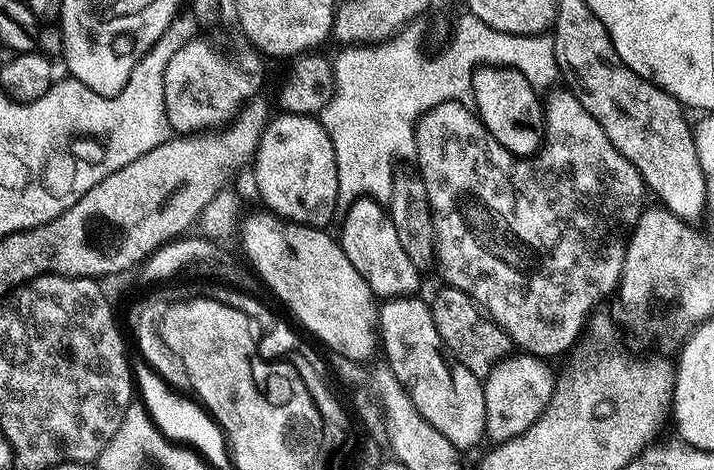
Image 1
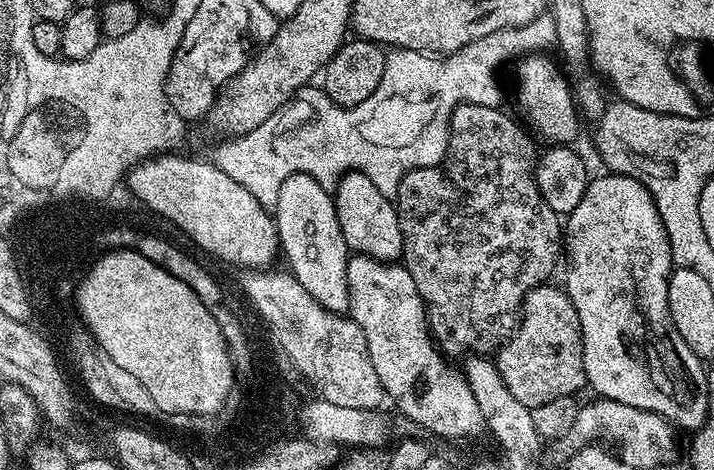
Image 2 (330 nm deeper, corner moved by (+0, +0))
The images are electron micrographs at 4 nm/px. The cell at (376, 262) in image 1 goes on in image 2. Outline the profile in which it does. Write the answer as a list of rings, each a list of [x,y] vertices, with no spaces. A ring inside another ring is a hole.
[[[346,172],[334,189],[338,226],[342,226],[342,238],[346,238],[346,246],[362,256],[375,260],[396,262],[404,255],[402,242],[402,226],[398,222],[396,205],[366,174]]]

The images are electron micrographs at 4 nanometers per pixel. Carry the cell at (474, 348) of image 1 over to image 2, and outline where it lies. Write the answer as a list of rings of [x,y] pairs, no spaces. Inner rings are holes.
[[[552,282],[537,284],[529,290],[516,331],[500,345],[494,359],[502,382],[506,382],[506,390],[522,406],[534,409],[563,396],[575,397],[586,381],[578,310],[574,310],[567,291],[563,287],[555,288]]]

